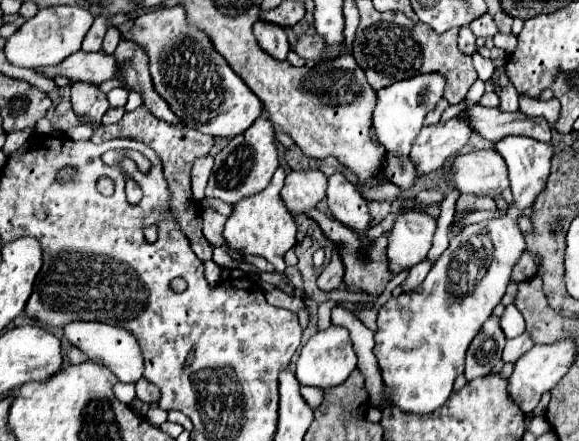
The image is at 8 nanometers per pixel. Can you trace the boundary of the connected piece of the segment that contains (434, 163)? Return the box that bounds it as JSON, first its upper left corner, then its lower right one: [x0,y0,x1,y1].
[409,116,473,174]

